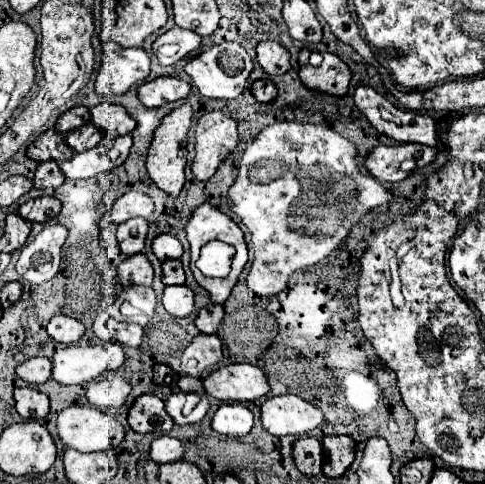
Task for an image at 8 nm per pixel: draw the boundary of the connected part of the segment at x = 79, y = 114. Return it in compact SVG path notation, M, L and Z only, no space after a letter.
M77 106L77 108L71 108L59 116L55 130L59 134L67 134L67 132L71 132L71 130L75 130L87 122L89 122L89 110L85 106Z

